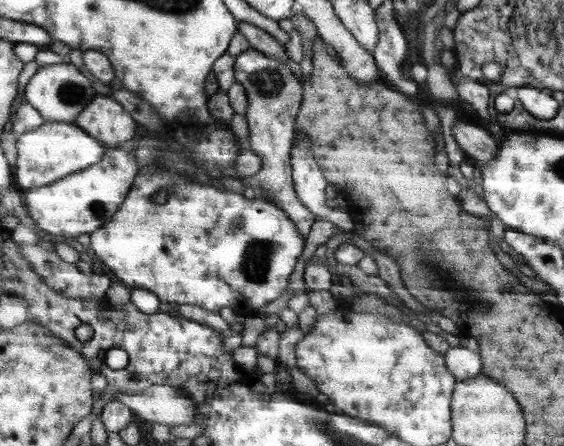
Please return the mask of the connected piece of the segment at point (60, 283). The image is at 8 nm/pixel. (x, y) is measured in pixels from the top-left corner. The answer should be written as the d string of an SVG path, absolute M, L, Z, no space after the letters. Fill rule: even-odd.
M42 244L37 245L21 245L23 248L22 253L25 260L29 260L31 264L31 270L45 282L45 285L49 285L56 291L61 291L65 296L82 299L105 299L106 290L111 285L111 280L104 274L93 274L93 276L87 276L83 272L79 272L77 266L64 262L59 258L56 251L47 251L43 248Z

